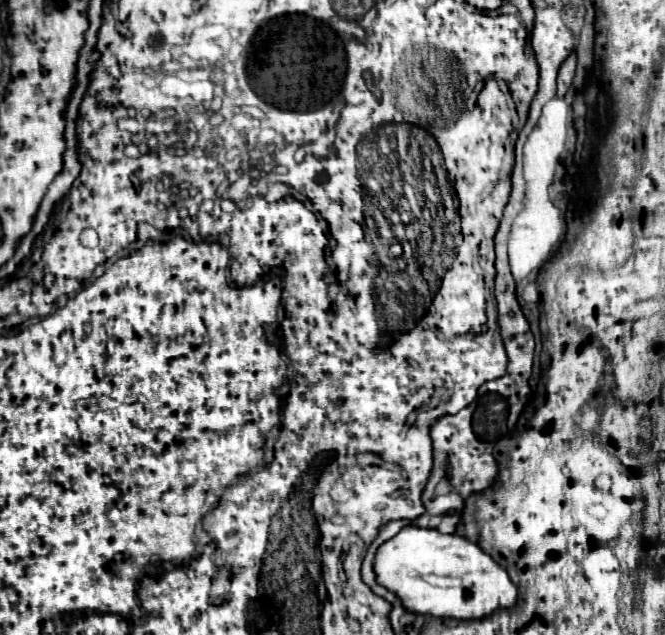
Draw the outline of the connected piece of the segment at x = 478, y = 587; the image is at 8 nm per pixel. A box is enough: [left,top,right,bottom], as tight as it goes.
[373,525,517,619]

